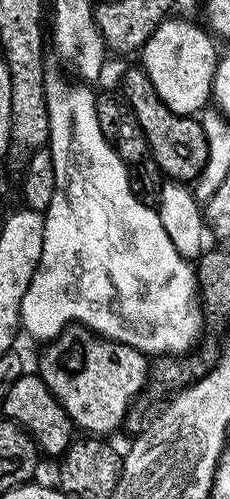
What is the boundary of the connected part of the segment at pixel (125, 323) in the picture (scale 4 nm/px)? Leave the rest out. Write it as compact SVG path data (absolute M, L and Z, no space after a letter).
M49 72L46 76L46 103L50 115L50 135L48 136L47 148L52 150L52 158L54 159L56 190L44 213L42 259L34 271L34 279L30 279L30 287L26 287L26 296L22 299L20 323L23 332L25 334L28 332L34 340L40 341L39 343L47 343L52 338L59 337L68 326L83 325L84 328L91 329L93 333L99 336L106 337L110 341L117 341L120 345L134 347L138 352L151 355L156 359L165 355L187 354L202 337L202 306L198 300L196 270L193 262L187 257L178 255L174 243L170 243L170 235L166 235L166 227L162 227L159 212L153 206L151 209L150 206L143 205L140 202L143 200L137 196L132 188L132 179L128 168L122 163L122 159L116 154L114 147L102 135L102 127L98 127L97 94L95 92L91 93L88 90L91 88L87 84L79 84L64 85L63 79L52 72Z

